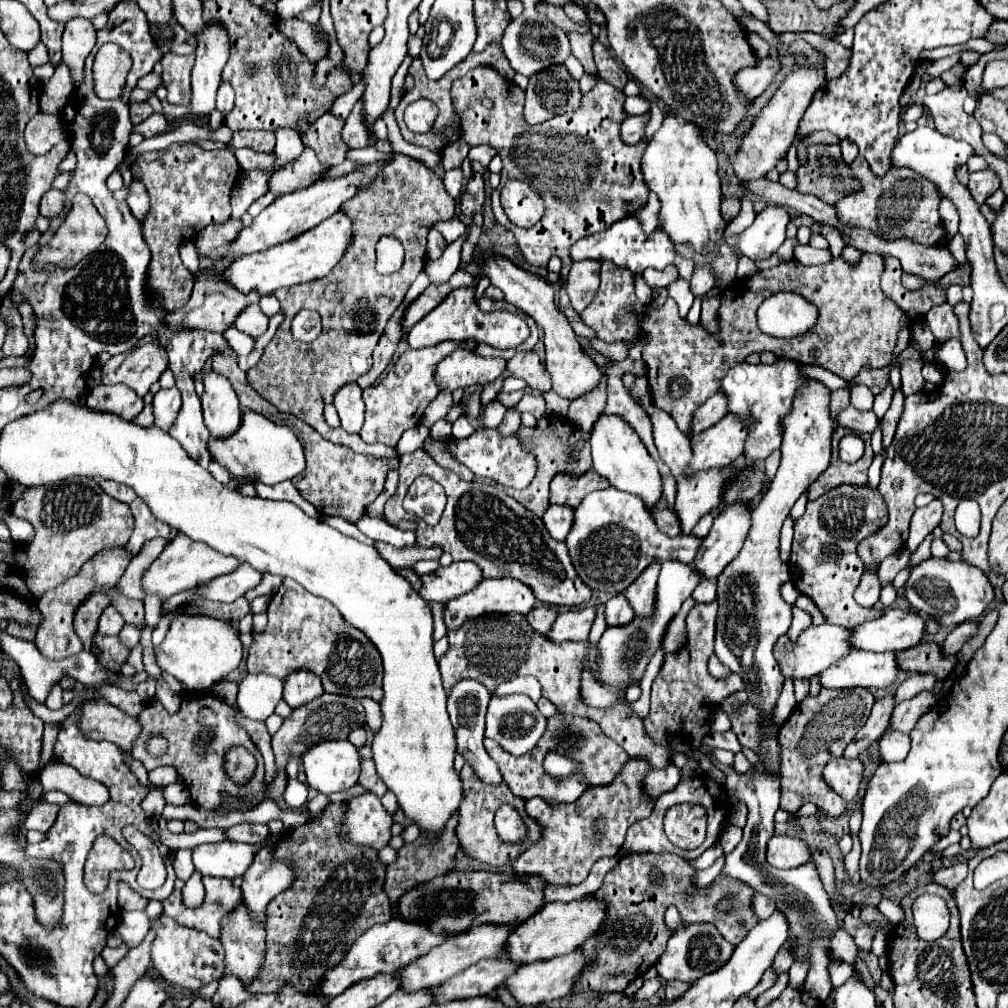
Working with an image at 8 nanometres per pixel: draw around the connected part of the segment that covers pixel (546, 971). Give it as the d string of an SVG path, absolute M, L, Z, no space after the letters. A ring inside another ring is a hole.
M577 949L573 953L553 957L549 961L533 961L529 965L523 965L517 971L517 975L513 975L505 981L505 985L511 991L511 995L517 999L519 1005L549 1003L553 999L559 999L559 997L565 997L565 995L573 993L573 981L577 981L577 977L581 977L585 967L587 967L587 957L585 957L583 949Z

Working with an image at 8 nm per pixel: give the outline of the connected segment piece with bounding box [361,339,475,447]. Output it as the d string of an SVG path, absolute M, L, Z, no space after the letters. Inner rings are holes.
M443 341L441 345L433 345L433 347L425 347L425 349L409 349L405 351L395 365L391 367L391 371L375 385L371 385L369 389L363 391L363 401L365 401L365 423L361 429L361 437L367 443L383 443L389 447L395 447L397 441L401 439L403 431L415 427L421 423L423 411L425 407L433 401L433 397L437 395L437 385L433 379L433 369L435 365L447 357L455 347L465 345L469 349L475 347L475 341Z

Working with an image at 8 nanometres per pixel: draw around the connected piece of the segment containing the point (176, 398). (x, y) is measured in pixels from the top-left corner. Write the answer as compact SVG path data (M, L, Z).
M177 387L161 389L153 399L153 415L155 415L155 427L161 431L169 431L173 427L173 421L177 419L177 413L181 409L181 393Z

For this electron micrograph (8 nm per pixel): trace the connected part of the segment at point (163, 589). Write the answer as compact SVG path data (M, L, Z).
M177 535L165 549L163 553L151 563L151 567L143 573L141 577L141 587L145 595L157 595L161 597L161 601L167 601L169 597L193 589L201 583L209 583L213 577L225 575L225 573L233 573L233 569L237 569L241 563L235 557L227 557L217 553L215 549L201 545L185 535Z

